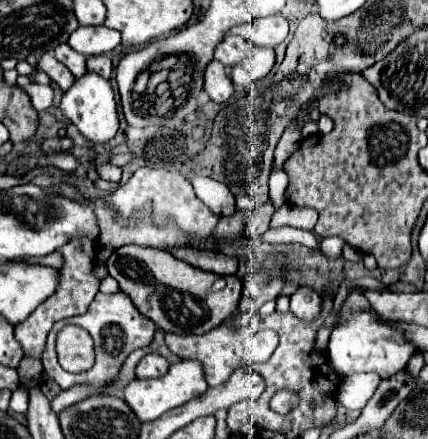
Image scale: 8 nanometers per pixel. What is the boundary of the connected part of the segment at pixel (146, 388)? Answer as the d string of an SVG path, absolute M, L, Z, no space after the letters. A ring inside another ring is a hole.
M181 359L179 363L173 363L169 373L159 377L159 379L137 379L137 381L131 381L125 387L125 391L123 391L123 399L127 401L131 411L139 417L139 421L147 423L147 421L159 419L165 411L191 401L191 397L201 395L205 389L207 389L207 381L205 381L205 375L203 375L203 367L197 361Z

